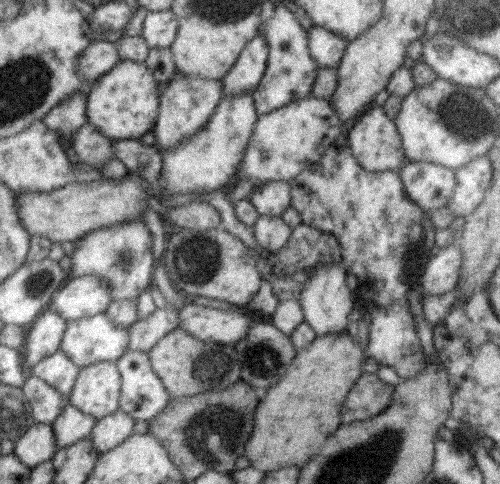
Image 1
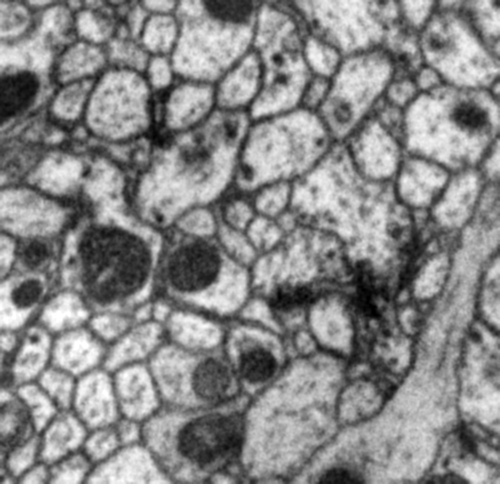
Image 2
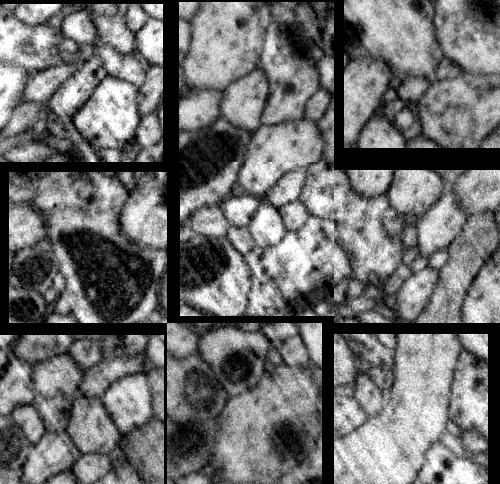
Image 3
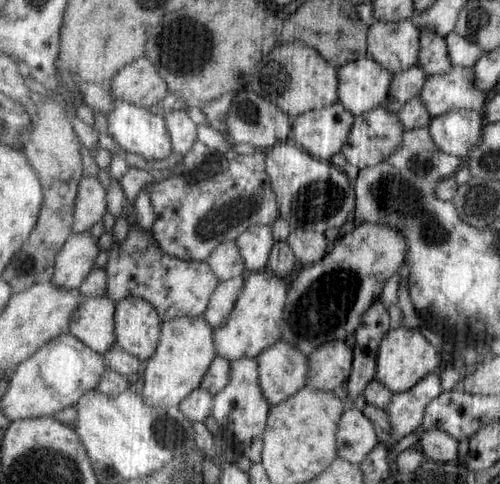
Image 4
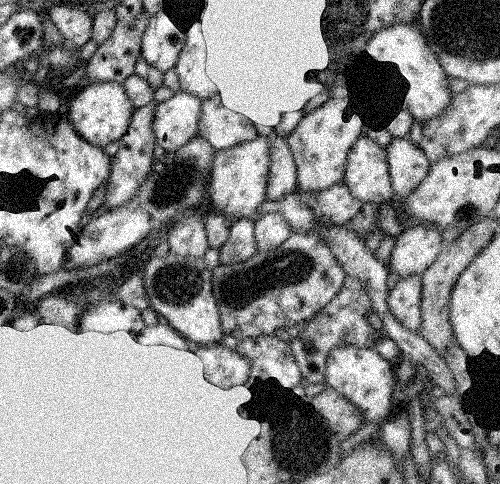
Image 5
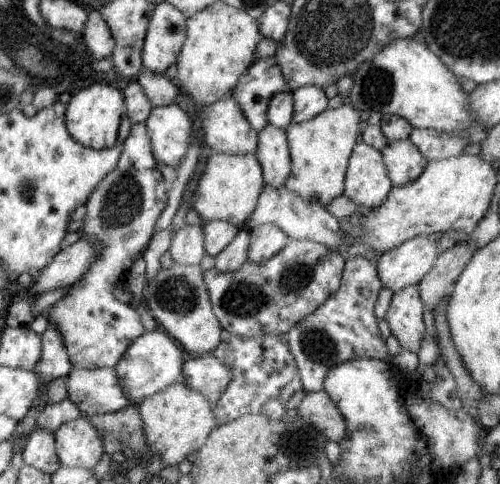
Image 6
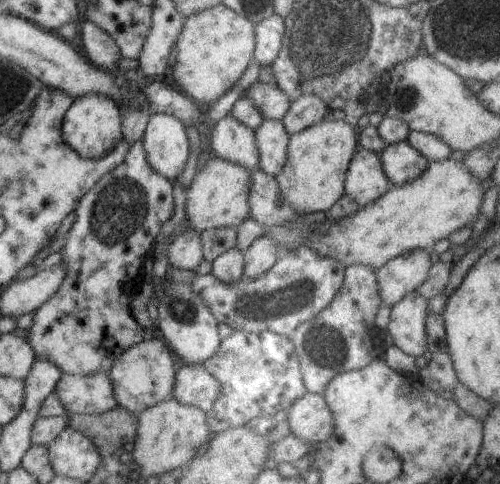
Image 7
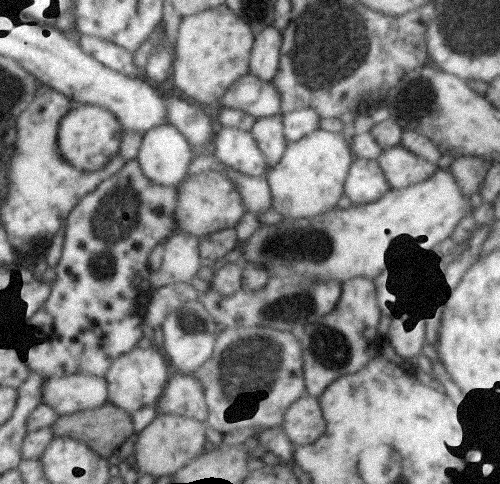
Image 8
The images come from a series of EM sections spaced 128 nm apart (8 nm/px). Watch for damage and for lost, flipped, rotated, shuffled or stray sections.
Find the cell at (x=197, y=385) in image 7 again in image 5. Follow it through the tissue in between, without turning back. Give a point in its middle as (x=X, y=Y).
(x=226, y=371)

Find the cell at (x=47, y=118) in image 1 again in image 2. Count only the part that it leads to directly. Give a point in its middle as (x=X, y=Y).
(x=67, y=107)

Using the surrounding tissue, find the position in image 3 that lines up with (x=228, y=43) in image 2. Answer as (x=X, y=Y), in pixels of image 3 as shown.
(x=239, y=44)

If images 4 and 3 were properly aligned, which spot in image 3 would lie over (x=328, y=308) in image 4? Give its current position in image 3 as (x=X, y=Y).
(x=191, y=162)

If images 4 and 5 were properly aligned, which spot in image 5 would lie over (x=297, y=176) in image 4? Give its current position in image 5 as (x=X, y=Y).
(x=198, y=304)

